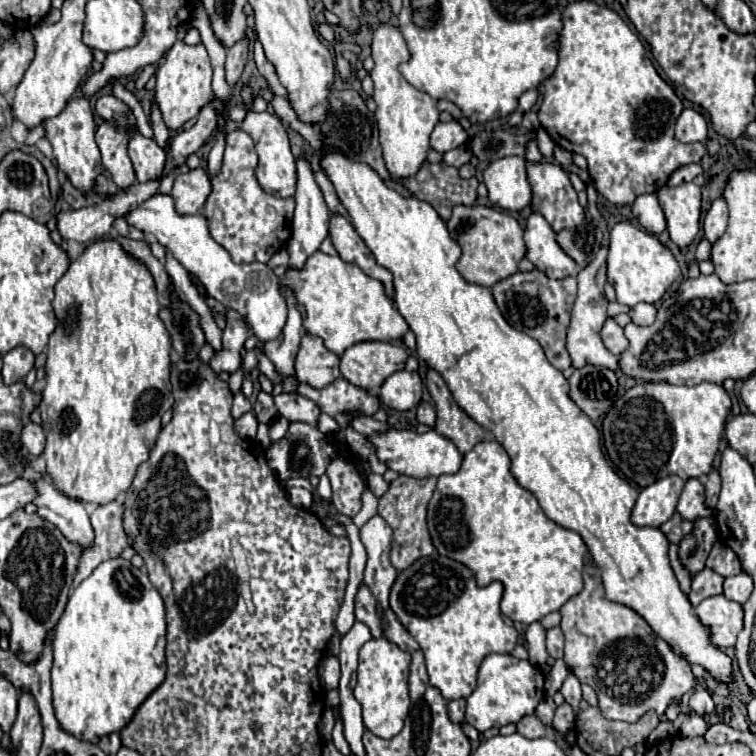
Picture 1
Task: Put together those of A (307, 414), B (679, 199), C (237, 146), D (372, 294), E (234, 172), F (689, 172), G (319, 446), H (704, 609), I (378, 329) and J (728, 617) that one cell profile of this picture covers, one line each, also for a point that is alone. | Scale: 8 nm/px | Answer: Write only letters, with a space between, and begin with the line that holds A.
A
B
C E
D I
F
G
H J

